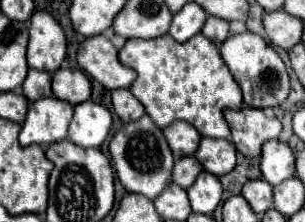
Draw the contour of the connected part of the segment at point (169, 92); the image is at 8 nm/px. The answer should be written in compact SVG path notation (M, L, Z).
M197 33L185 43L175 41L169 35L157 37L157 39L127 39L125 47L119 51L119 61L131 69L137 71L137 79L131 85L131 93L143 103L147 115L155 121L157 127L167 127L177 119L183 119L191 123L203 137L213 137L213 139L229 139L229 125L223 117L223 109L241 109L243 107L243 97L237 81L233 79L231 71L221 59L219 49L209 41L205 35Z

